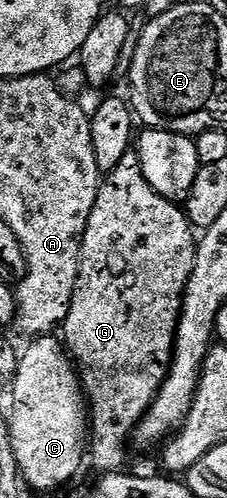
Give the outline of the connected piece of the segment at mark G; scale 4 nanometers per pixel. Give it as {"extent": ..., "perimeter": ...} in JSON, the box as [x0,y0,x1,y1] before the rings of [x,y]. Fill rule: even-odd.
{"extent":[60,150,198,474],"perimeter":[[[134,150],[126,152],[124,158],[120,158],[120,166],[116,166],[116,170],[105,173],[104,179],[101,181],[101,187],[98,189],[98,197],[92,206],[92,214],[88,218],[86,232],[82,236],[81,241],[82,255],[78,269],[78,281],[74,284],[74,296],[70,299],[70,309],[64,323],[61,325],[60,332],[64,337],[65,351],[77,369],[81,379],[81,386],[84,389],[85,399],[88,401],[88,424],[92,429],[92,439],[88,444],[88,452],[91,457],[94,455],[94,468],[98,471],[98,474],[105,474],[127,467],[125,465],[126,443],[132,440],[138,423],[145,416],[150,405],[153,404],[156,394],[168,374],[170,360],[174,357],[174,335],[178,329],[178,319],[182,309],[182,295],[186,292],[188,278],[192,274],[192,266],[198,253],[198,246],[196,243],[196,229],[190,223],[185,211],[175,201],[167,200],[166,197],[161,196],[150,185],[148,178],[144,178],[144,170],[140,166],[140,158],[137,151]]]}

